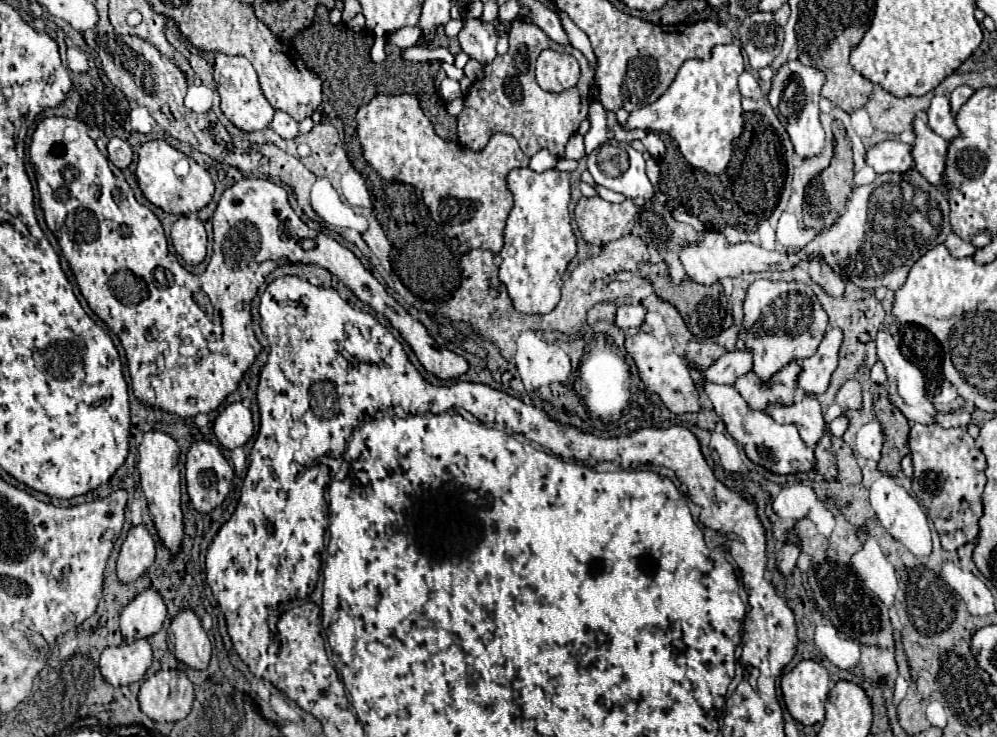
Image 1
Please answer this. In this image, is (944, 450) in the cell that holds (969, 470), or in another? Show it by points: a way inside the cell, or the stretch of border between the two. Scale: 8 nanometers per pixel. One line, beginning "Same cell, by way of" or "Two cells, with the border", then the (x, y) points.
Same cell, by way of (958, 462)

